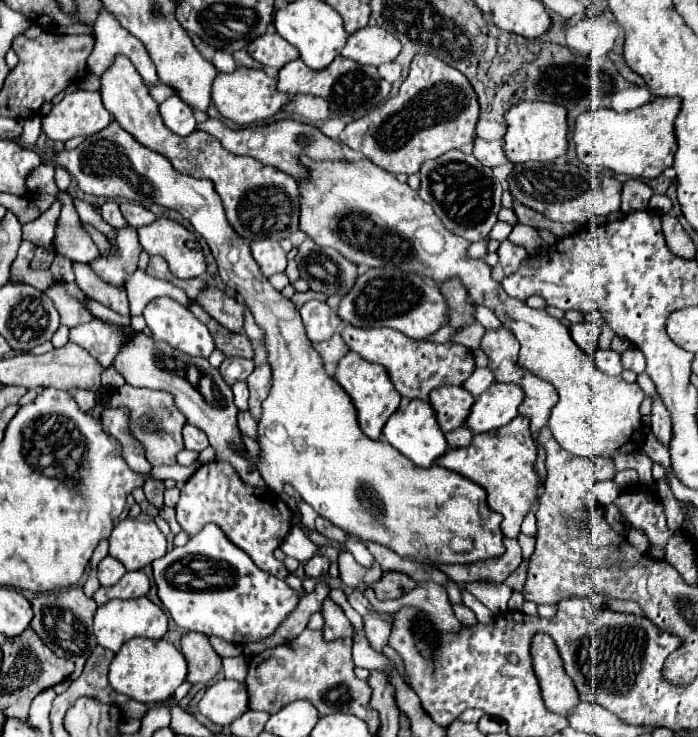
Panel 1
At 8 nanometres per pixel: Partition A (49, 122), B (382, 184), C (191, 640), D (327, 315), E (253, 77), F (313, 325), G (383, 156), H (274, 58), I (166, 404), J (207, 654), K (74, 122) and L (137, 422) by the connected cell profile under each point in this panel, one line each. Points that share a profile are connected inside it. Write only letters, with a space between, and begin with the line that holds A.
A K
B
C J
D F
E
G
H
I L

